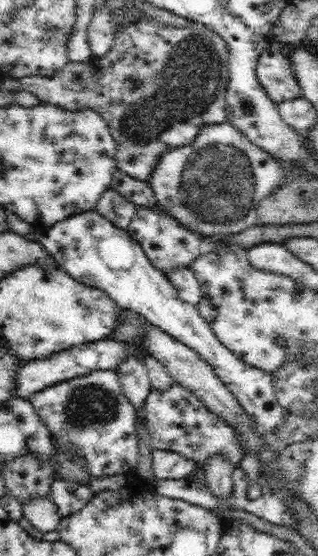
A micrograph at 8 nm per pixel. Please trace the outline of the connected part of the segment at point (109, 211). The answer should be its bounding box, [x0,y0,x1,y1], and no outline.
[95,187,137,230]

